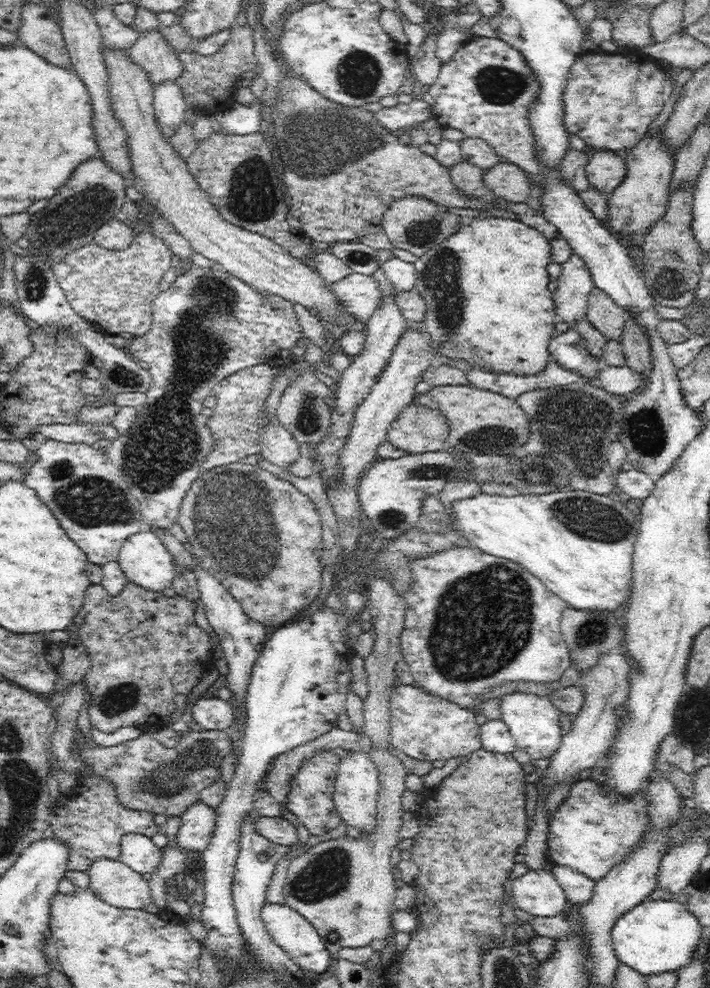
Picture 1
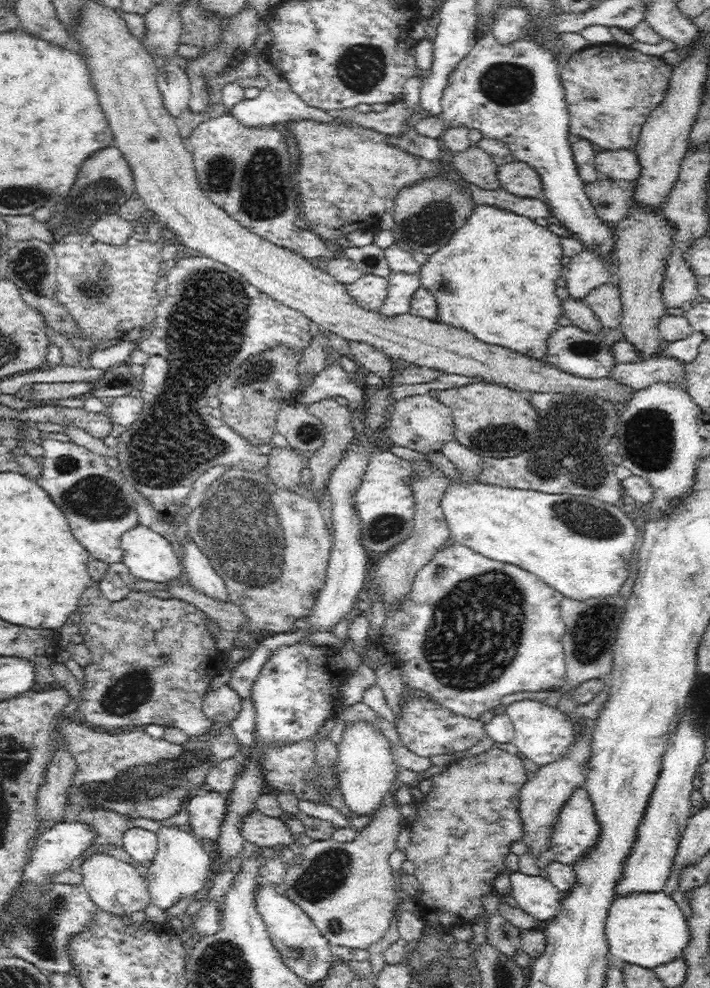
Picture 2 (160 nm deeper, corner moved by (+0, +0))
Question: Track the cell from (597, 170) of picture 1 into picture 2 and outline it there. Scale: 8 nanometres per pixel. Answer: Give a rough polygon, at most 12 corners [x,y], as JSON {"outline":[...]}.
{"outline":[[634,148],[595,155],[598,175],[630,184],[640,175]]}

